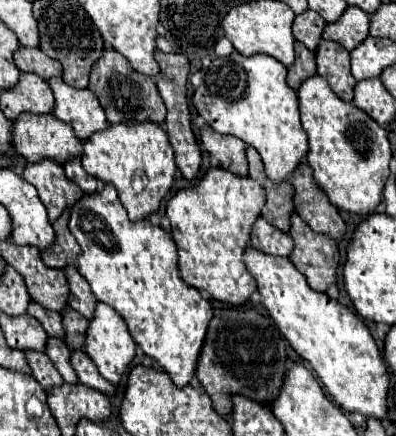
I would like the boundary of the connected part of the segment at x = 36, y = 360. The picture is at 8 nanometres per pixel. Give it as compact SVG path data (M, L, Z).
M25 353L27 361L33 369L33 377L43 385L45 391L51 391L53 387L63 385L63 377L59 377L59 371L51 363L51 359L45 353Z

